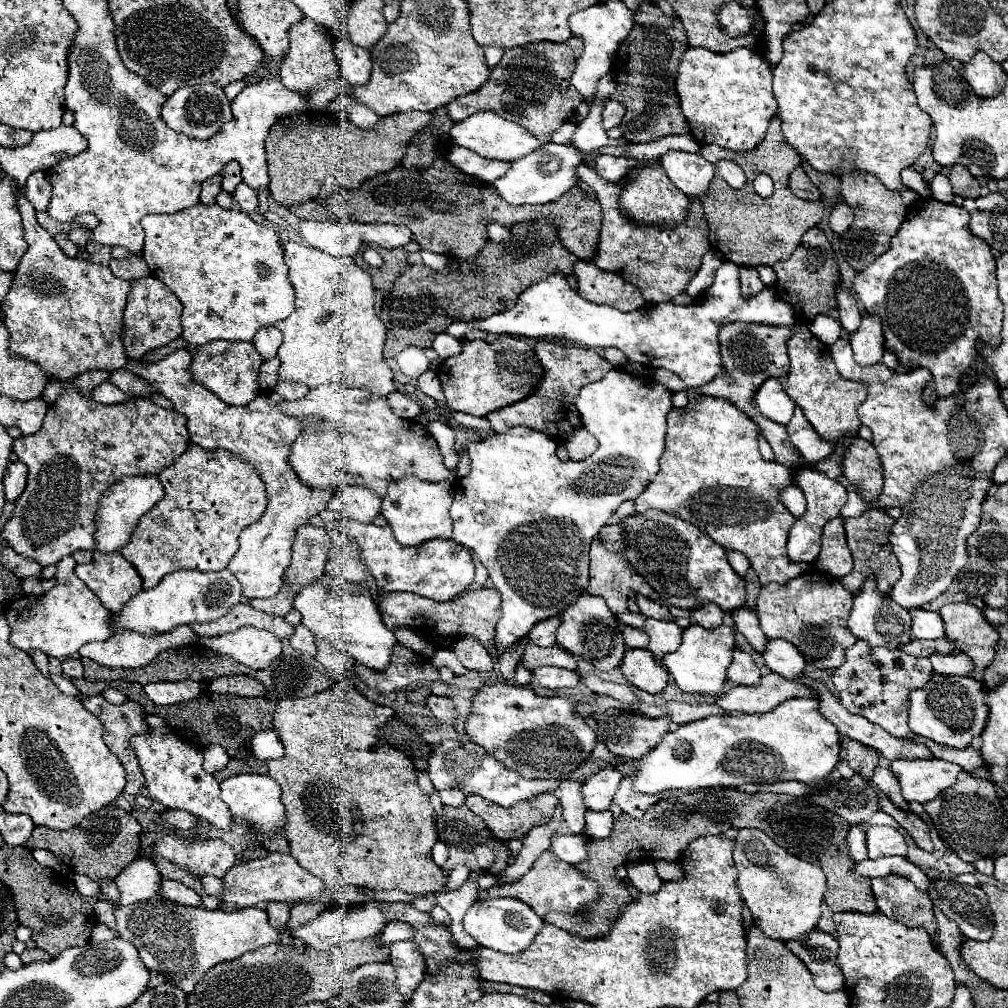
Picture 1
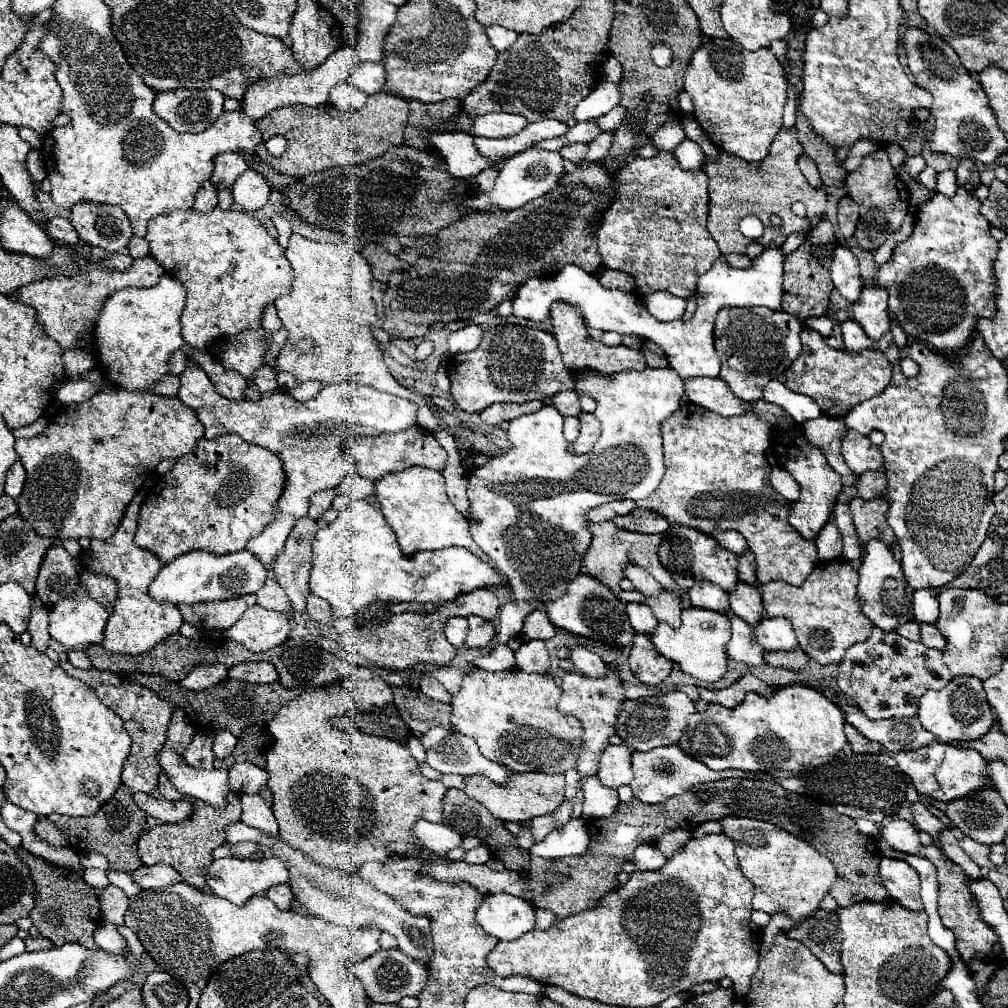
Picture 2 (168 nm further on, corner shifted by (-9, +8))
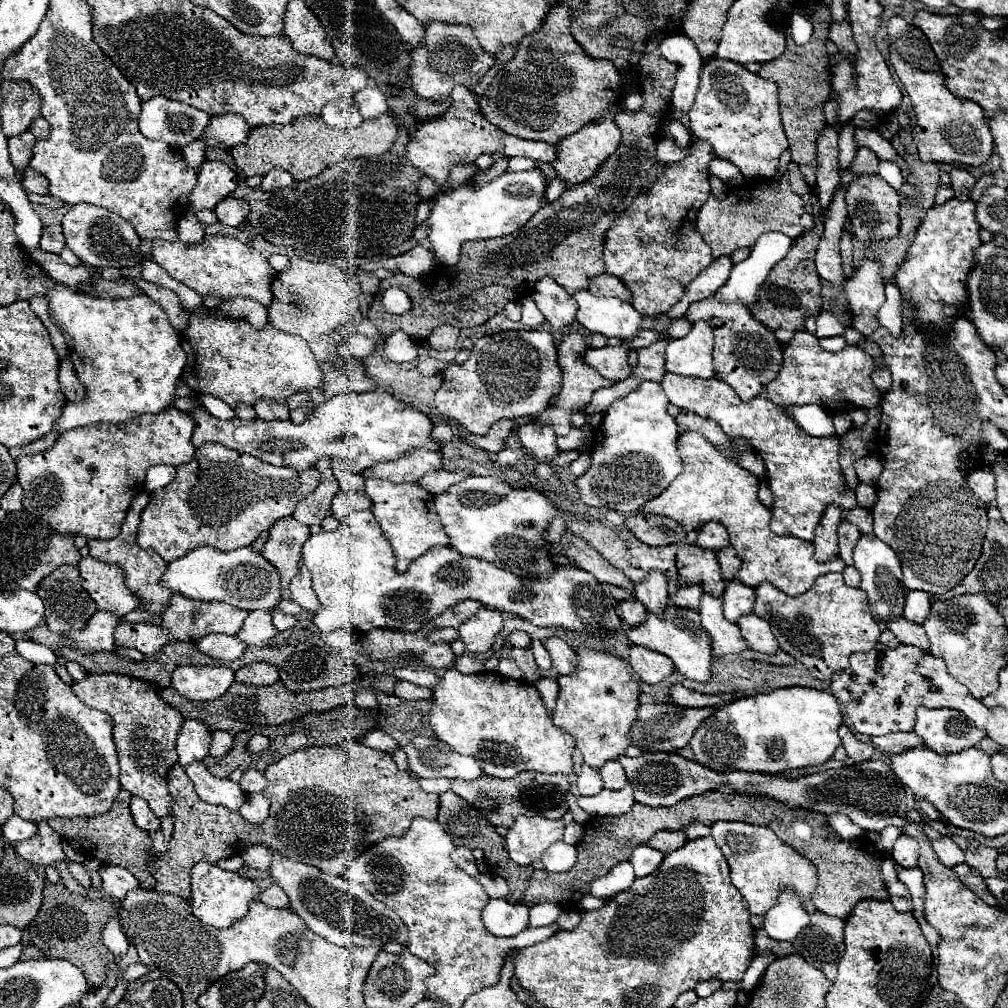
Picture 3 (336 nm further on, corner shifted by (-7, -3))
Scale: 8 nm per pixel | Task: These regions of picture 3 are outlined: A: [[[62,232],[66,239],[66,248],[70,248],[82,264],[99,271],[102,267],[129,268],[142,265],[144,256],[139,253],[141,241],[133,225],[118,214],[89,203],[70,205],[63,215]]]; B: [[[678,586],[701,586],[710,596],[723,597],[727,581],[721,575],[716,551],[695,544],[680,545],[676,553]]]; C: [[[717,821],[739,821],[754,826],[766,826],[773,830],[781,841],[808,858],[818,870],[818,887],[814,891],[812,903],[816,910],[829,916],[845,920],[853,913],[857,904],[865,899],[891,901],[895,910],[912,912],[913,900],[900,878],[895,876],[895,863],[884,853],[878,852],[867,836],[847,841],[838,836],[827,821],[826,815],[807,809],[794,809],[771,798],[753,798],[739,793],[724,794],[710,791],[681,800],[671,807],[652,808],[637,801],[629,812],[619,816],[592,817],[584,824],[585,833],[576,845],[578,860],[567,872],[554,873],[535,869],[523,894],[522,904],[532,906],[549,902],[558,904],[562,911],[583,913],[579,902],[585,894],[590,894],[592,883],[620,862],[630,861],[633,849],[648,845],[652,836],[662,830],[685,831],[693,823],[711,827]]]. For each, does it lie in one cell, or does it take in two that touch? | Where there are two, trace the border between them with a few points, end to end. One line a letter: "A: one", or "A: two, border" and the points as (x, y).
A: one
B: one
C: two, border (885, 857), (881, 862), (880, 870), (881, 879), (888, 898)

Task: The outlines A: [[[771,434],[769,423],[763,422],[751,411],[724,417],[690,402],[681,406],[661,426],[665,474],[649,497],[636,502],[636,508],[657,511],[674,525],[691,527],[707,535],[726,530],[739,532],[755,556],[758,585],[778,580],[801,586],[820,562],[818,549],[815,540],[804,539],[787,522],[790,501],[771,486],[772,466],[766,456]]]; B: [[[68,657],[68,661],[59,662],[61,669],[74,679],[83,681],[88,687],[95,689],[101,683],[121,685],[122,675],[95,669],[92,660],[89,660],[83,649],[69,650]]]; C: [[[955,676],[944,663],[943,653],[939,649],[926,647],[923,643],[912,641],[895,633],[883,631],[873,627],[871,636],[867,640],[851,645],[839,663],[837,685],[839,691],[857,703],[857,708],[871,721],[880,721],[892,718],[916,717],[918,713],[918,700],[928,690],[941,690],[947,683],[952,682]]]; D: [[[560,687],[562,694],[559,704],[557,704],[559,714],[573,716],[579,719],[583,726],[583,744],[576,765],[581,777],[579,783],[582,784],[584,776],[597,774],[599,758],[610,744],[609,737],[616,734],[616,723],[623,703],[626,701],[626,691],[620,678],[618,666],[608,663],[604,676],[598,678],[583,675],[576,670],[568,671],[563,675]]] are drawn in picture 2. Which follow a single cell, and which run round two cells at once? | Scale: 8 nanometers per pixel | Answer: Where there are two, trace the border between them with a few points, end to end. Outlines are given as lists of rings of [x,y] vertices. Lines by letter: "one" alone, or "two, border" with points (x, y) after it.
A: one
B: two, border (67, 661), (73, 666), (82, 669), (92, 666)
C: one
D: one

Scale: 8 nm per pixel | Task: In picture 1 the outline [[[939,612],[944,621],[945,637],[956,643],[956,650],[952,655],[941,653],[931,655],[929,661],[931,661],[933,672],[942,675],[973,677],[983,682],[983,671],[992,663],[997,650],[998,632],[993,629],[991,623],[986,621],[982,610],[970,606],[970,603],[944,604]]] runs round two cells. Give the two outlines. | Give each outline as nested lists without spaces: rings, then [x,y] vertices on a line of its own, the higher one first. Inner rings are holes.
[[[970,603],[944,604],[939,612],[944,621],[945,637],[956,643],[955,653],[964,654],[973,661],[974,668],[976,668],[973,678],[983,682],[983,671],[992,663],[997,650],[998,632],[993,629],[991,623],[986,621],[982,610],[970,606]]]
[[[934,653],[929,657],[929,661],[931,661],[933,672],[942,675],[973,677],[976,673],[973,661],[964,654],[952,653],[952,655],[946,655]]]

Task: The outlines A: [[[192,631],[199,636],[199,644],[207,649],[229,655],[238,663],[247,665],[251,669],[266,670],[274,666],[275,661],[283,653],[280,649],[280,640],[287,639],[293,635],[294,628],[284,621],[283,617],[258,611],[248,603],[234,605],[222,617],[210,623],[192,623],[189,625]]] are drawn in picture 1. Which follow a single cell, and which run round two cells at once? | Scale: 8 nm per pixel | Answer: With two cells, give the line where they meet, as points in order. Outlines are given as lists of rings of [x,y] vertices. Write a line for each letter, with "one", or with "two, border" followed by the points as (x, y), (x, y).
A: two, border (199, 638), (220, 636), (242, 626), (256, 626), (270, 630), (280, 639)

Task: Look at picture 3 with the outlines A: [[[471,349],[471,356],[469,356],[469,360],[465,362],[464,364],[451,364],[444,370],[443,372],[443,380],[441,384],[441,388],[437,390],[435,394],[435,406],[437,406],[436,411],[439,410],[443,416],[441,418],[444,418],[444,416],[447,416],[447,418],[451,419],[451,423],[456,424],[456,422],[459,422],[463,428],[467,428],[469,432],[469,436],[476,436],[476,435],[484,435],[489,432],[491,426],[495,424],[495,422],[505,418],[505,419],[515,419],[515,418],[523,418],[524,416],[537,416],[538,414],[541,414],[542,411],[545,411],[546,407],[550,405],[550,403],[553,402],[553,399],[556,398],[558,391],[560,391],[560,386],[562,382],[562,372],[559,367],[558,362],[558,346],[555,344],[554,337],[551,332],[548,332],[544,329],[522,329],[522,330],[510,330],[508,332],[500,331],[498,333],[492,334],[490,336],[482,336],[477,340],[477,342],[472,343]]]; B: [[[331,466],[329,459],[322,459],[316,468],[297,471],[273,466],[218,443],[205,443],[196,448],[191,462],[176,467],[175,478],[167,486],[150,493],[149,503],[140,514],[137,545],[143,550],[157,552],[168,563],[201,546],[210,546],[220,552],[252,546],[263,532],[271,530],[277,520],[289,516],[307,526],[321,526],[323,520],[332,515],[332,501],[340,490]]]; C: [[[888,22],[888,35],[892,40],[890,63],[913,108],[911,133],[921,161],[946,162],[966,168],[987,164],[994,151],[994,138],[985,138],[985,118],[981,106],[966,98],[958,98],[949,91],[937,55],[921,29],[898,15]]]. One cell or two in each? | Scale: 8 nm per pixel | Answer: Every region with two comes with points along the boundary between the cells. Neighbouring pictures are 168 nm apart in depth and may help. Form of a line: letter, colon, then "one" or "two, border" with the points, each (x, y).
A: one
B: two, border (316, 468), (320, 474), (320, 480), (314, 489), (295, 507), (292, 515)
C: one

